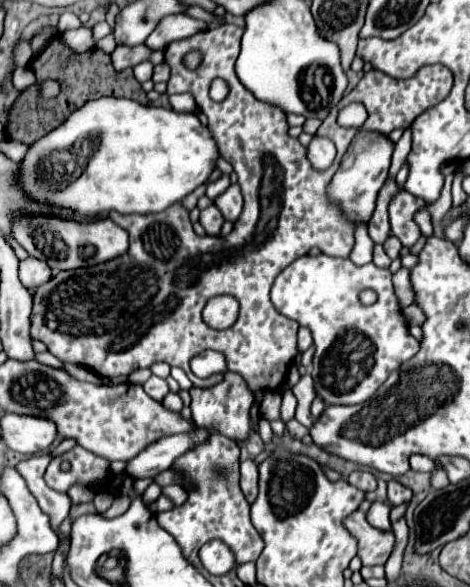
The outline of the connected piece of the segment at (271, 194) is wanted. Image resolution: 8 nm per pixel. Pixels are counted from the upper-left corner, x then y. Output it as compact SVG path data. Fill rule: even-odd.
M220 25L216 29L206 29L204 33L196 33L190 39L172 41L166 51L164 59L170 65L170 81L168 81L168 93L176 91L188 91L194 95L196 105L200 111L208 117L208 127L214 133L214 139L218 141L220 153L224 153L226 161L232 161L232 167L238 175L238 185L242 189L244 197L244 211L234 223L234 229L228 237L198 237L192 229L192 223L188 219L188 211L176 203L168 207L162 213L152 215L122 215L116 211L110 211L108 217L118 223L122 229L128 231L128 251L120 255L118 259L110 259L92 267L82 267L76 271L60 271L56 277L52 277L48 283L38 287L34 291L34 307L32 307L32 337L46 343L48 351L58 357L64 363L78 363L90 371L94 371L100 377L118 377L118 375L130 375L132 371L140 367L150 367L152 363L164 361L168 365L180 367L186 371L190 381L196 387L212 387L220 383L220 373L210 375L206 379L196 377L190 371L190 359L202 351L218 351L226 357L226 367L232 373L240 373L248 387L252 391L258 389L278 389L286 381L286 373L294 357L298 355L296 349L296 333L298 323L278 313L270 301L270 287L274 283L274 277L290 265L294 259L306 255L306 251L318 248L323 254L332 257L348 258L354 247L354 225L350 225L346 219L338 217L338 209L326 201L326 185L330 177L336 173L342 155L346 153L350 141L360 130L369 130L388 135L390 131L402 127L408 129L410 121L424 113L426 109L438 105L442 99L448 97L452 89L452 73L450 69L442 65L424 65L420 71L410 79L394 79L386 73L380 73L376 69L364 73L360 83L340 101L340 103L364 103L368 109L368 119L360 129L354 127L340 127L336 123L338 107L334 107L328 117L324 119L320 133L324 137L330 137L336 143L336 159L334 163L324 169L316 171L312 169L312 163L306 157L306 147L288 135L288 123L286 113L278 109L272 103L258 101L236 77L234 63L240 53L240 37L242 29L236 25ZM198 49L204 55L202 65L196 71L190 71L182 65L182 57L190 51ZM212 79L224 79L230 85L230 93L222 103L214 103L208 97L208 87ZM214 295L232 295L240 303L240 315L238 321L224 329L214 331L208 327L202 319L202 307L206 301Z

